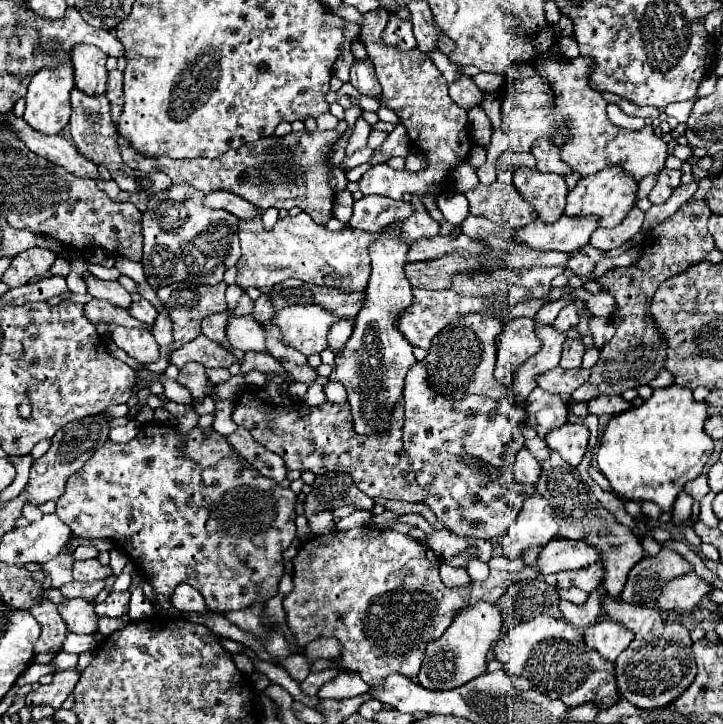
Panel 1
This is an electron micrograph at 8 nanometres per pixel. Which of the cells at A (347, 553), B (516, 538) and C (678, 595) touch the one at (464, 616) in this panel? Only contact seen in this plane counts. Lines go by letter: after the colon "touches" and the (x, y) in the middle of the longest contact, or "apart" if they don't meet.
A: touches (436, 639)
B: apart
C: apart

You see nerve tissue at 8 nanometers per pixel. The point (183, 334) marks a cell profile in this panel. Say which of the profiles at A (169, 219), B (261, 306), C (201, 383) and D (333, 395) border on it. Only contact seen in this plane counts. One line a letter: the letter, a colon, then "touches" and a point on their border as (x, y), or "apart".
A: touches (190, 281)
B: apart
C: apart
D: apart

